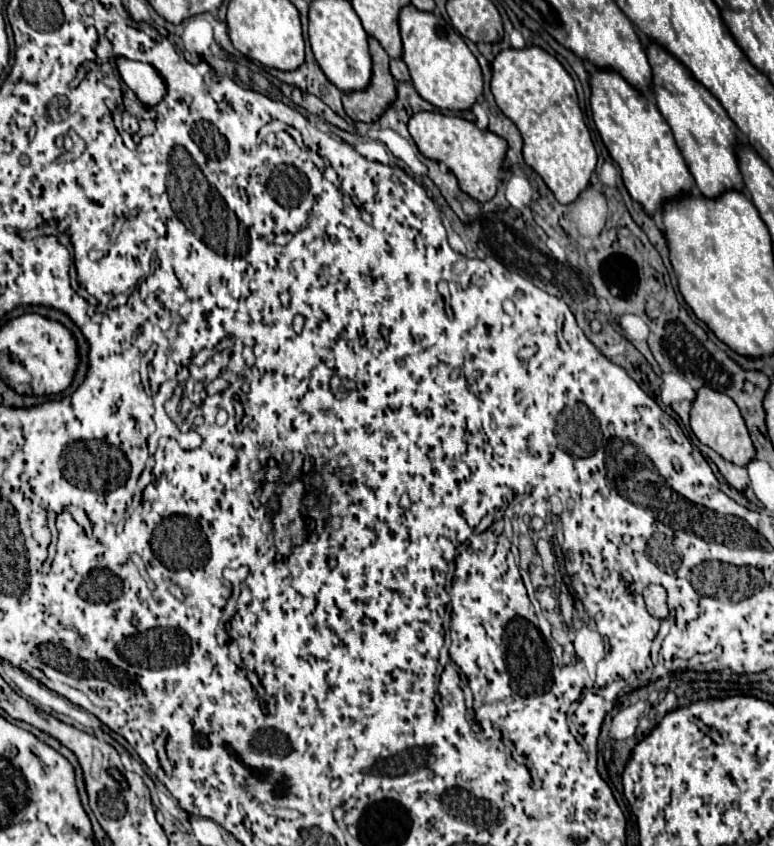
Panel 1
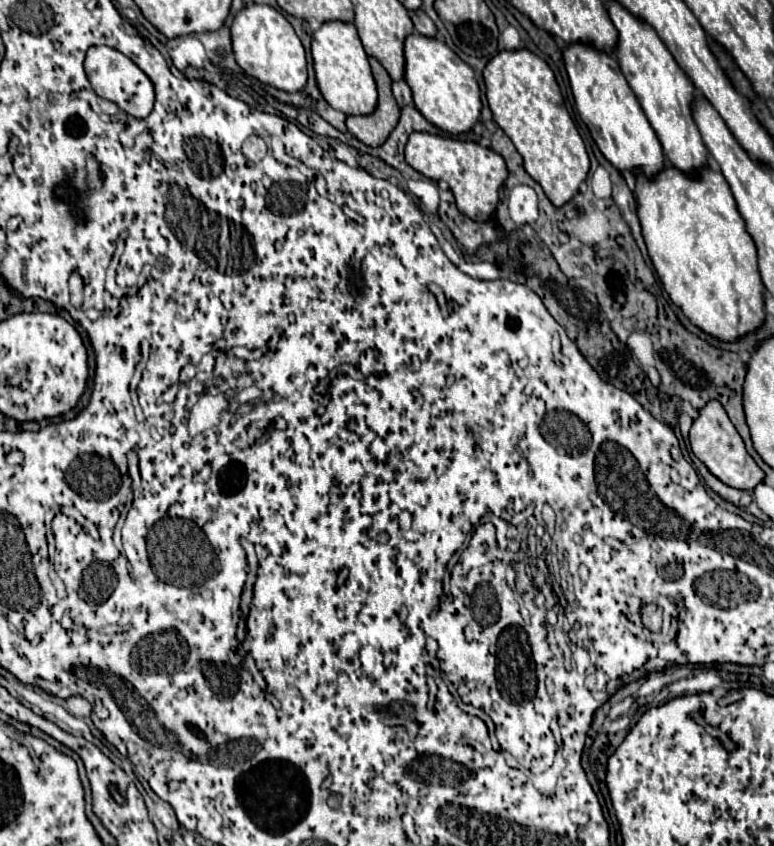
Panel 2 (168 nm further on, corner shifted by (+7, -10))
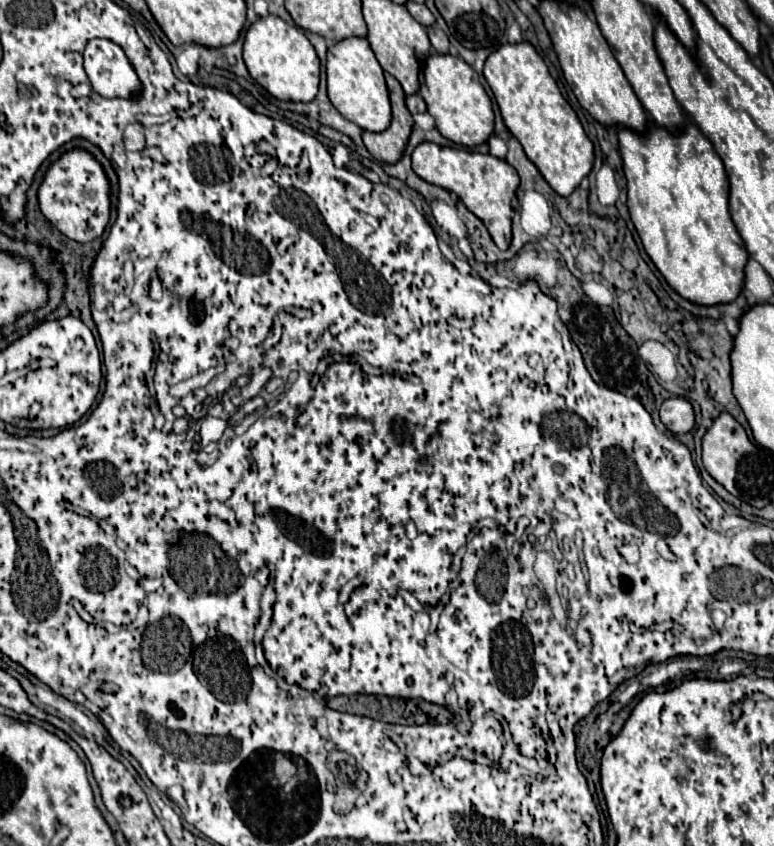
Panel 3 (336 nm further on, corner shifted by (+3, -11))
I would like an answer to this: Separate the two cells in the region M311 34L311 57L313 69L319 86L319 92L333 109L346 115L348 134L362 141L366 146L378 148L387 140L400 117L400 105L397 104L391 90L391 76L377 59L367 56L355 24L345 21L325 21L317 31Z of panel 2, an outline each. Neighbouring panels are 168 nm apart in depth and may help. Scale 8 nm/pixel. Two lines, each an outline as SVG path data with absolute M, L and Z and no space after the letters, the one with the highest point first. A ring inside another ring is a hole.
M325 21L311 34L311 57L319 92L333 109L348 115L369 115L378 102L378 90L355 24Z
M368 56L368 61L378 90L377 105L369 115L346 116L346 127L350 136L366 146L378 148L397 126L400 105L391 90L392 80L387 70L373 57Z

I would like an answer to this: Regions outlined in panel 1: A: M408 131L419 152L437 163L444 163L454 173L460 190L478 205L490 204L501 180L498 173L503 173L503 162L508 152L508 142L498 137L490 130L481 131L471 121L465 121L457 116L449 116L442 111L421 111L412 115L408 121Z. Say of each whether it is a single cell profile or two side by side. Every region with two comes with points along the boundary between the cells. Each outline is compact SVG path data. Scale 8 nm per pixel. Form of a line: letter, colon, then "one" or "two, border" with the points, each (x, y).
A: one

